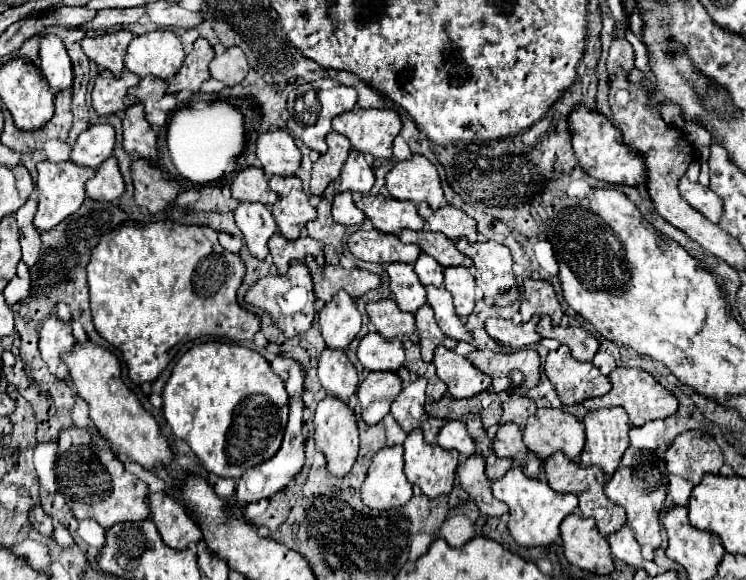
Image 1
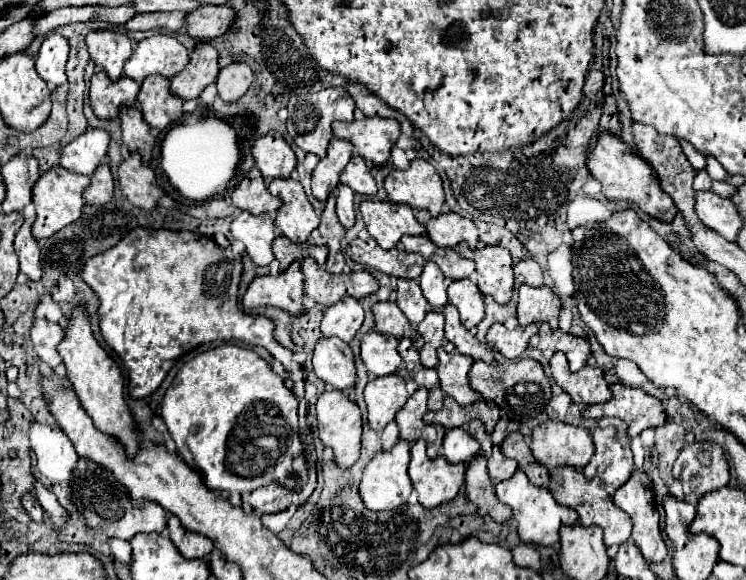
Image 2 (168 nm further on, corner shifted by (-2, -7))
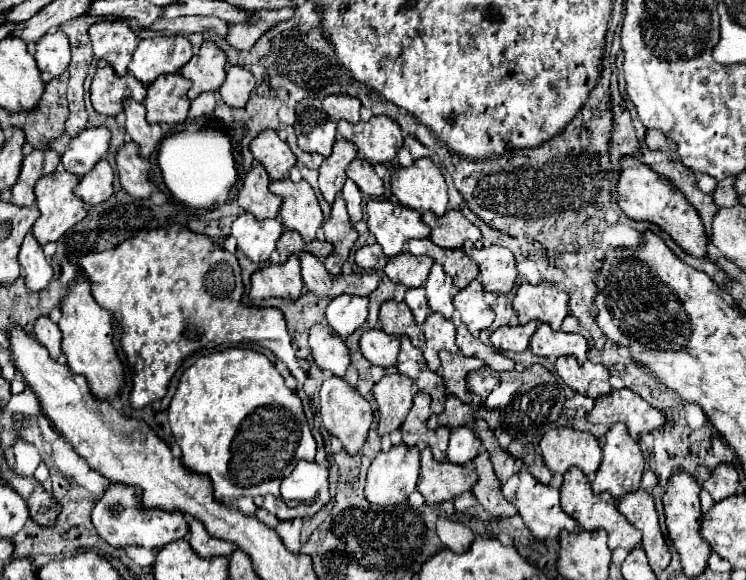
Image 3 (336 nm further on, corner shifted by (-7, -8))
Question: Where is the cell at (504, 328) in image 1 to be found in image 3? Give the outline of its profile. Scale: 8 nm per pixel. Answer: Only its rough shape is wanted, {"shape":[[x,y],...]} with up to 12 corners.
{"shape":[[538,322],[502,326],[490,342],[498,352],[524,352]]}

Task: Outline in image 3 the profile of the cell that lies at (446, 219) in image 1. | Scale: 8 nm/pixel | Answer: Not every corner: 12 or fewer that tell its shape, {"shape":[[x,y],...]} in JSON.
{"shape":[[458,210],[424,212],[430,240],[442,248],[482,246],[480,230]]}

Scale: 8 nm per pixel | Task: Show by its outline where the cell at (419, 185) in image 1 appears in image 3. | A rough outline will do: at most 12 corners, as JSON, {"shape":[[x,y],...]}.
{"shape":[[430,158],[392,174],[402,206],[442,216],[444,176]]}

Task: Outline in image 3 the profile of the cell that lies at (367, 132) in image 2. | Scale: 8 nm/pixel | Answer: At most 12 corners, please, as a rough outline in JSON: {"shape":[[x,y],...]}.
{"shape":[[388,116],[358,124],[340,120],[338,134],[370,164],[390,162],[402,146]]}

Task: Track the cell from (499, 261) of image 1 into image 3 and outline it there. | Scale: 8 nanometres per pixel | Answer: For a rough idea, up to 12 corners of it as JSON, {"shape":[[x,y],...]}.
{"shape":[[502,246],[464,252],[478,264],[484,290],[510,292],[518,276]]}

